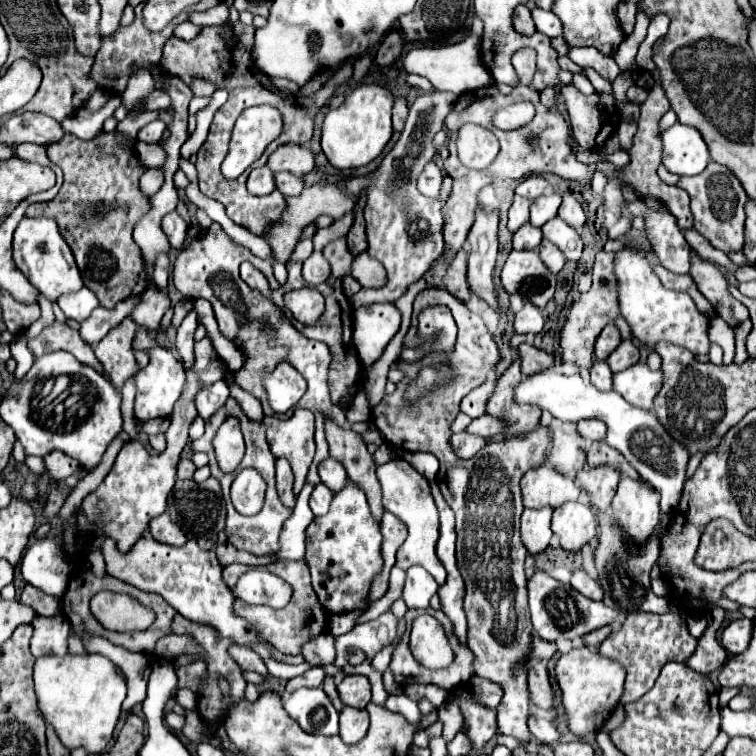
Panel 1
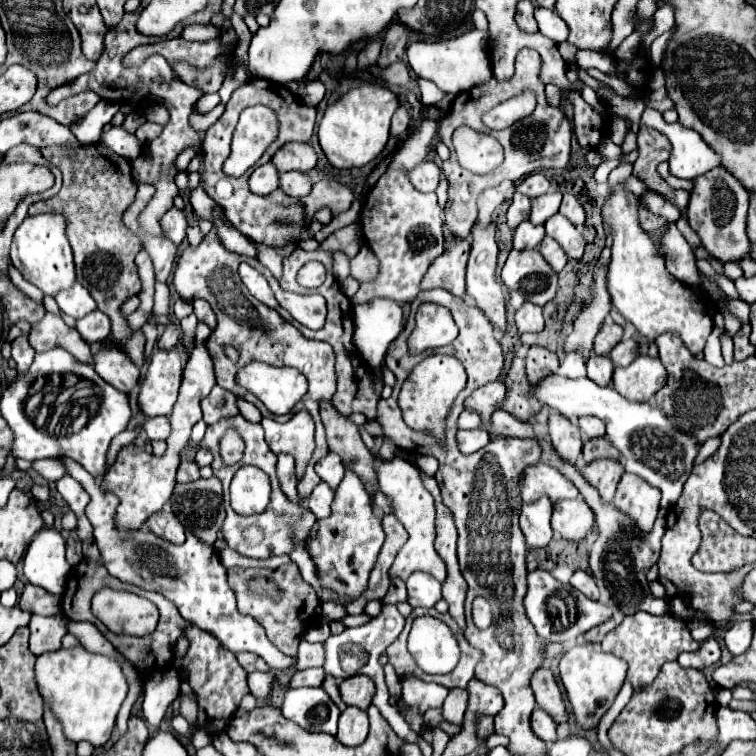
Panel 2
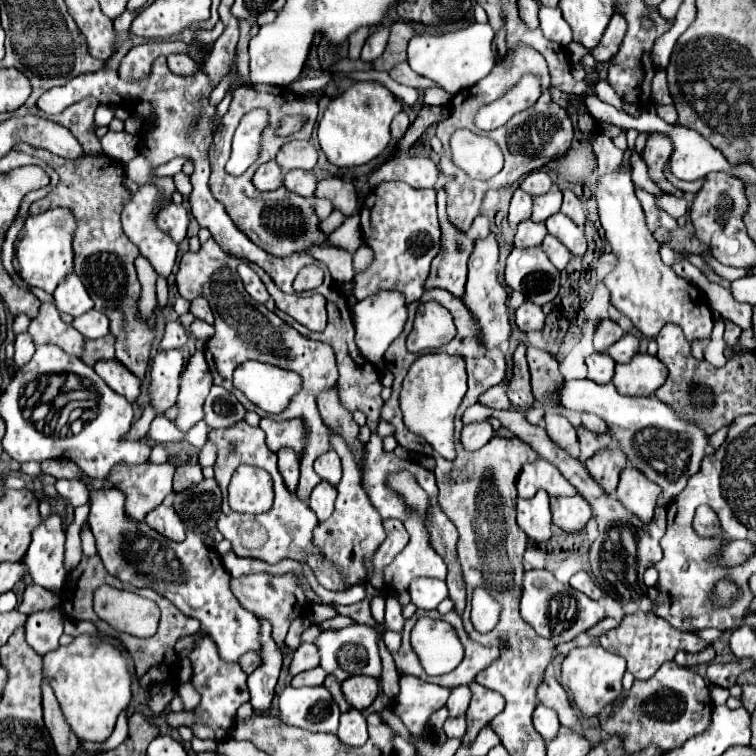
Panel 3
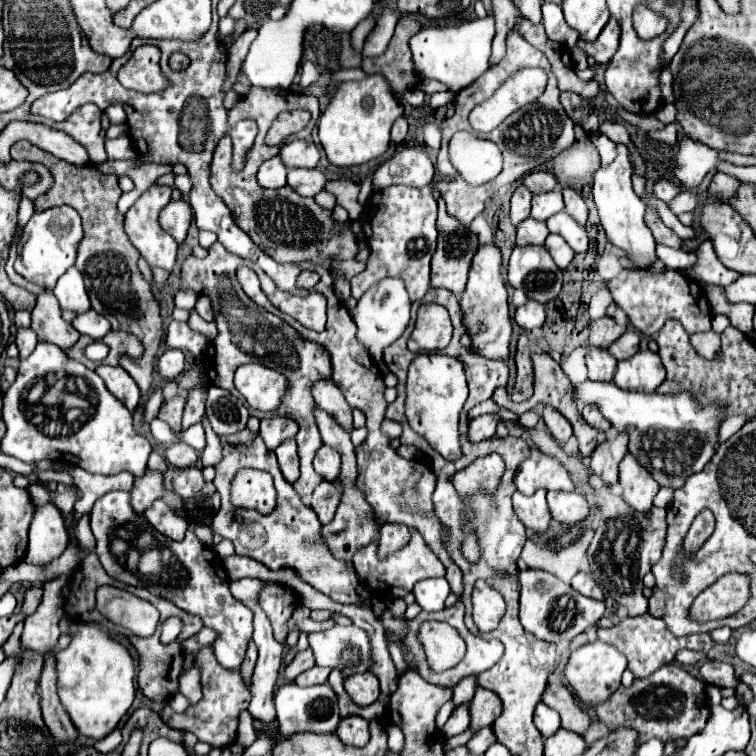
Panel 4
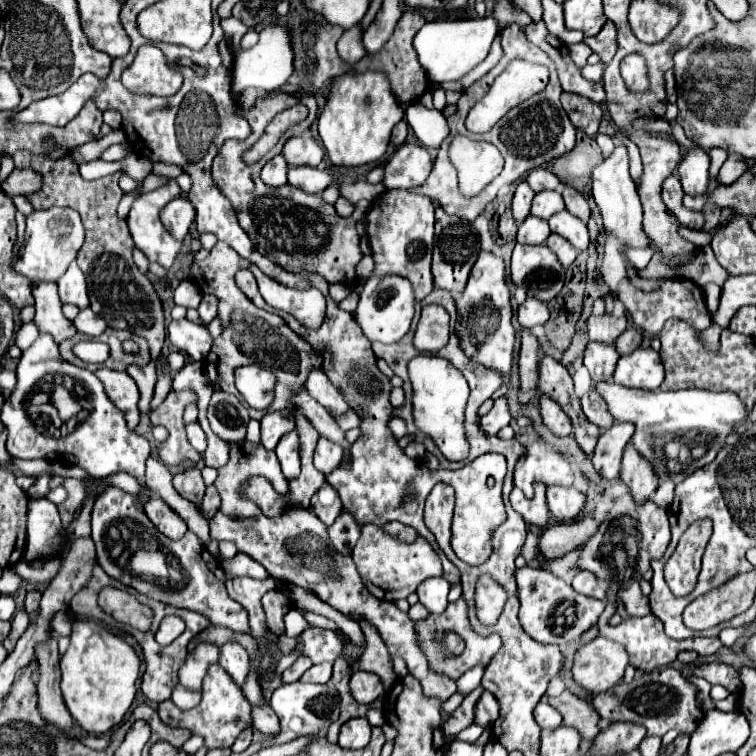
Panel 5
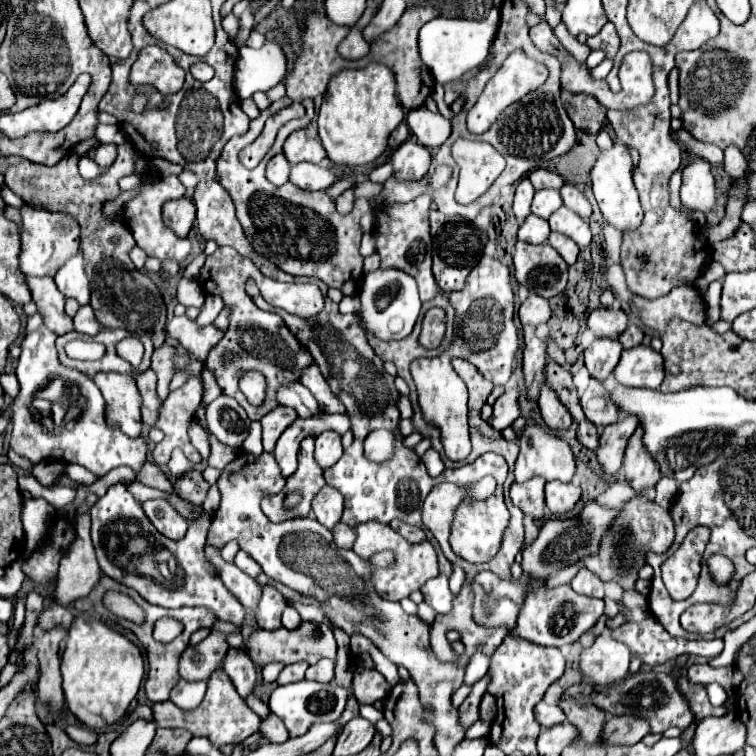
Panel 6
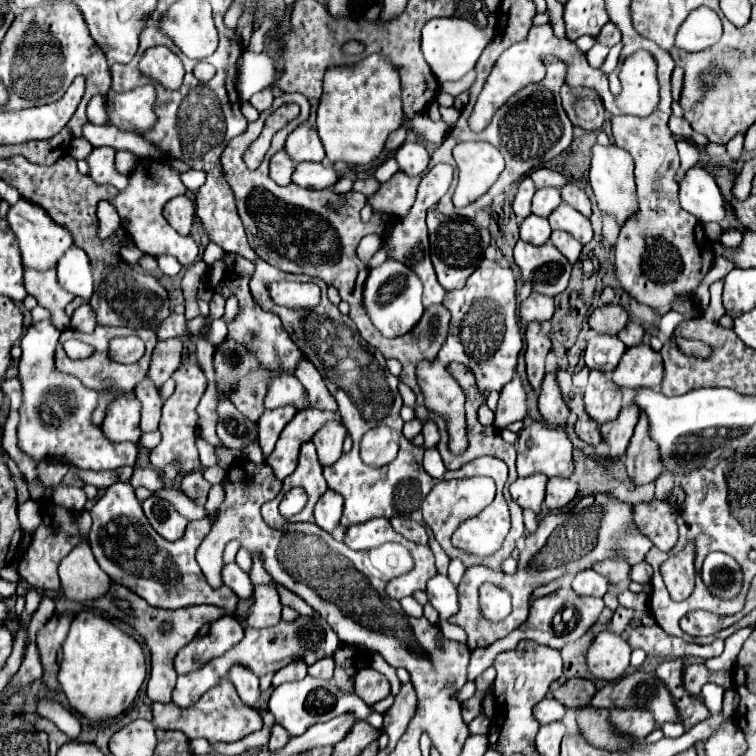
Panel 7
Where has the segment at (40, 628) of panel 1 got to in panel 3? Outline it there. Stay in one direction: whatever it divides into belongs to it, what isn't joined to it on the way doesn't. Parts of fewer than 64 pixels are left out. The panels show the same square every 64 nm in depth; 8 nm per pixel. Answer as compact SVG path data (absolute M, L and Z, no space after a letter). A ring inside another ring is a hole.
M42 610L42 612L34 612L28 616L28 622L26 622L26 640L28 644L36 650L36 652L42 656L50 650L56 650L60 644L60 636L62 636L62 626L64 626L64 614L60 610Z

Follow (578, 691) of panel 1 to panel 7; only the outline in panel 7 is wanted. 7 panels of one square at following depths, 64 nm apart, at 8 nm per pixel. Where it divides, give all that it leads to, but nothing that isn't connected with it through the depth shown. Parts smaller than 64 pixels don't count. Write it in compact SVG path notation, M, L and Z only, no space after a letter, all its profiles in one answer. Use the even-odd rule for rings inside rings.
M602 630L586 654L586 666L594 678L612 682L626 674L630 666L630 652L632 648L620 634Z

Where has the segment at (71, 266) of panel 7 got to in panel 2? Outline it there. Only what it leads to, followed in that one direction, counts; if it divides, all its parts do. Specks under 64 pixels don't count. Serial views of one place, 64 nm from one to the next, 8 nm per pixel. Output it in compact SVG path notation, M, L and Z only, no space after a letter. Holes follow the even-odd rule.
M74 284L72 290L64 290L56 296L56 302L60 306L60 310L76 320L84 318L86 314L90 314L92 310L96 310L96 302L90 296L90 292L82 286L82 284Z

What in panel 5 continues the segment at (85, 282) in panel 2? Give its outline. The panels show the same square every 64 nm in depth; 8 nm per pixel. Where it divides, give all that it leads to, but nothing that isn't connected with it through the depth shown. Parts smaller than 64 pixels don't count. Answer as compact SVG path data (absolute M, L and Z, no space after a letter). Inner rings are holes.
M16 150L12 158L18 168L32 166L44 174L42 190L30 196L30 202L36 210L48 208L48 206L70 206L80 212L84 228L86 228L86 240L78 252L78 266L84 272L86 282L88 282L90 308L96 314L104 316L108 326L130 330L136 336L144 336L150 344L150 362L146 366L130 366L126 370L136 380L138 390L142 394L140 404L138 404L140 412L150 412L150 400L152 400L154 384L156 384L156 358L160 356L160 350L166 338L166 328L164 328L164 314L162 314L160 298L156 296L152 282L138 270L138 266L132 260L134 244L126 228L126 220L118 218L116 214L116 206L124 194L118 186L118 176L112 174L98 180L84 180L78 172L76 162L72 162L70 158L52 160L48 156L32 154L28 150Z

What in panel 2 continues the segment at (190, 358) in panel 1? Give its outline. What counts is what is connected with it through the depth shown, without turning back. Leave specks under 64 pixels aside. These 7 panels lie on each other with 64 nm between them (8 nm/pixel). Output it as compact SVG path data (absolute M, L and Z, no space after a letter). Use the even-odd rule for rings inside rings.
M194 314L186 316L184 320L180 320L180 328L182 328L182 346L184 346L184 348L190 348L190 345L194 342L196 324L198 324L198 320L196 320Z

